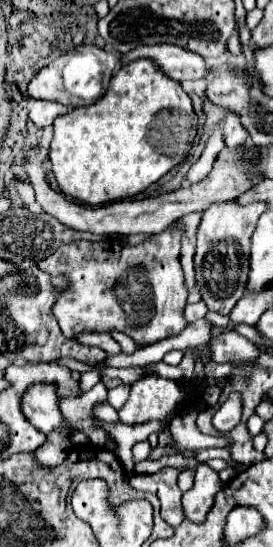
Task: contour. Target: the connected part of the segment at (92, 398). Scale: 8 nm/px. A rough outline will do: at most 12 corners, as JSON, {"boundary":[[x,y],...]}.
{"boundary":[[98,382],[82,398],[62,398],[60,410],[94,446],[106,442],[92,408],[106,402]]}

